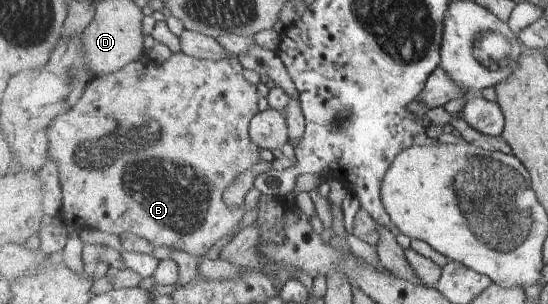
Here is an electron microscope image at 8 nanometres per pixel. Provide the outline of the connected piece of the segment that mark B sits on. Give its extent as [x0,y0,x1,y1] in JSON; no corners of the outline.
[49,52,261,256]

